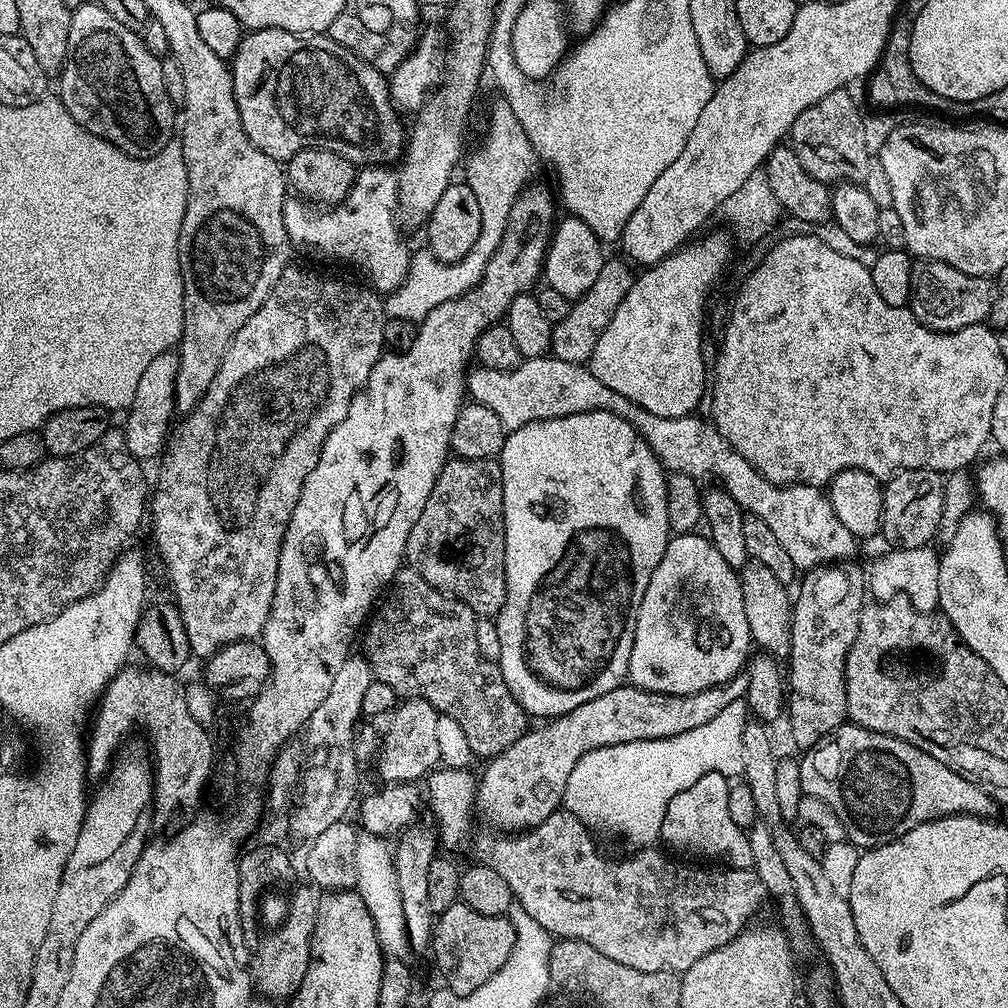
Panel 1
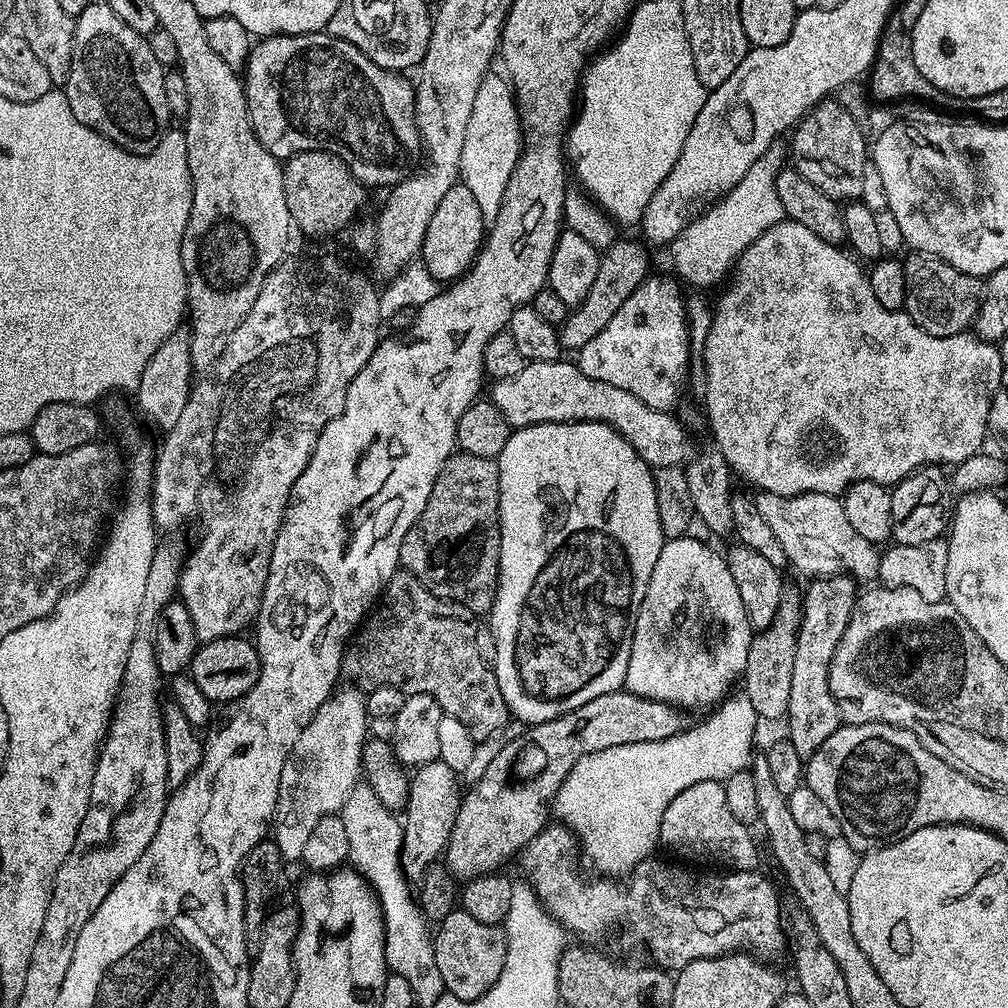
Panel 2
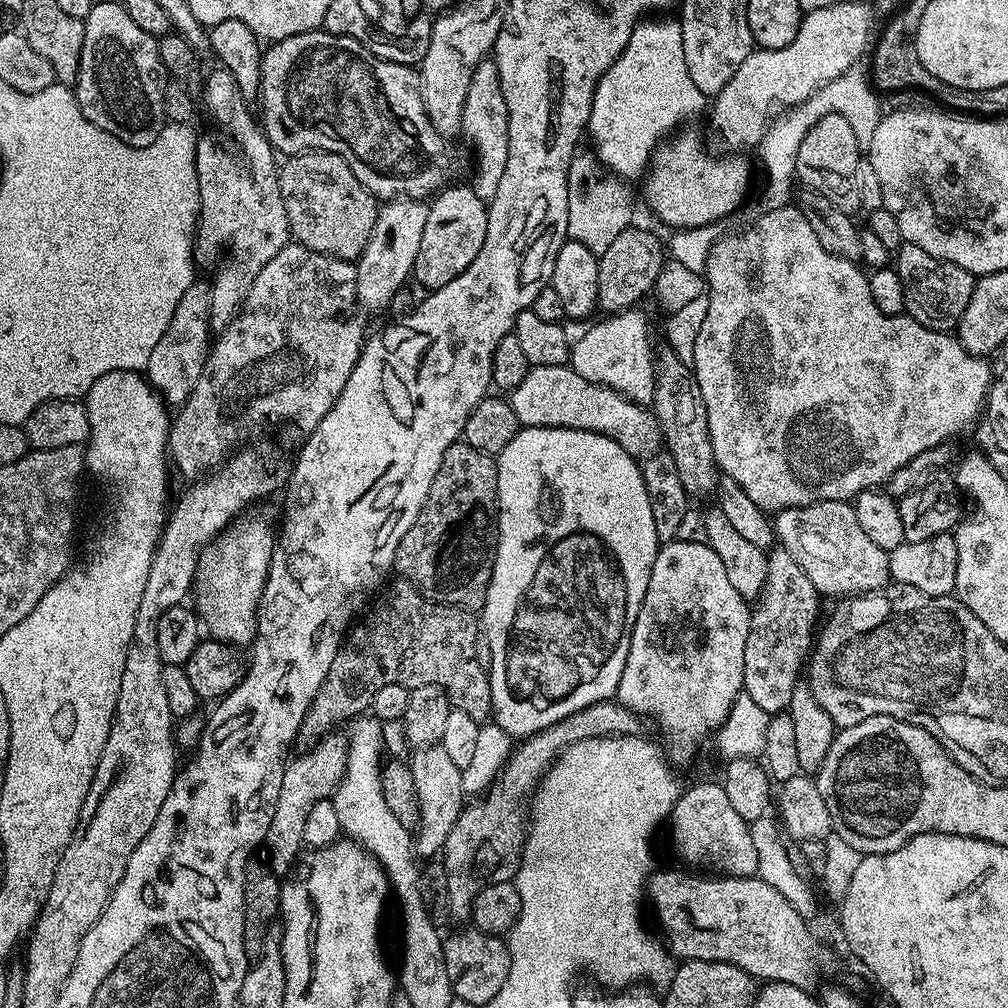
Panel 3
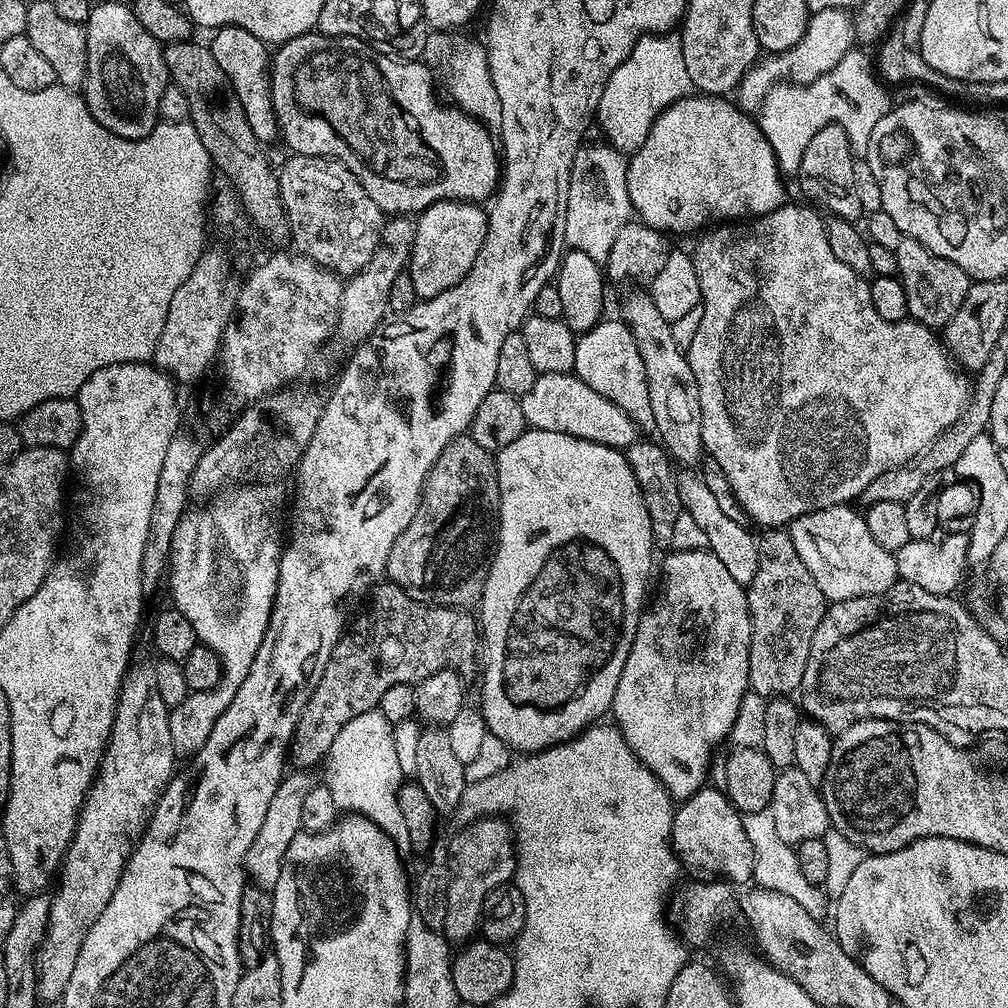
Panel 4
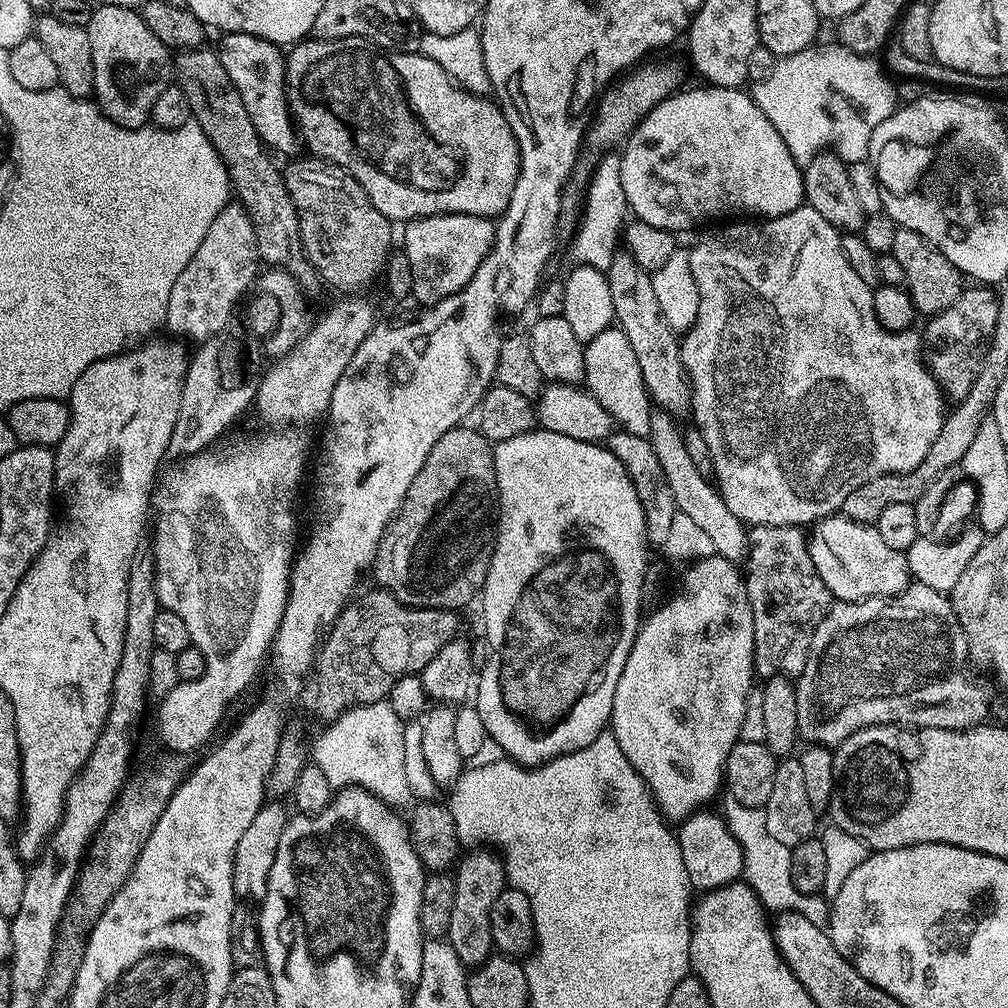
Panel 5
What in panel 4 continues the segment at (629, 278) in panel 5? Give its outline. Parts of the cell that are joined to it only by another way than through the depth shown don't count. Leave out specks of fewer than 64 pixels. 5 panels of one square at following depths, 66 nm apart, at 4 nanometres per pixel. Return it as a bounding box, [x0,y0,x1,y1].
[622,291,705,466]

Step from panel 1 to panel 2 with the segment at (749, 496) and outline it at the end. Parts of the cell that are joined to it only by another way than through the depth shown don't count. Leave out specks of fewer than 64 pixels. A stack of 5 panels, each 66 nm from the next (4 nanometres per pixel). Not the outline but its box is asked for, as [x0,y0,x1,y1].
[491,360,881,582]

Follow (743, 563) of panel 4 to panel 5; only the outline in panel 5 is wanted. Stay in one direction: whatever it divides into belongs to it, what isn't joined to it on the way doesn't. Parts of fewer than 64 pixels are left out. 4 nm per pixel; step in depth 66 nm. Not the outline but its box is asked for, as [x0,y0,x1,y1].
[647,411,749,562]

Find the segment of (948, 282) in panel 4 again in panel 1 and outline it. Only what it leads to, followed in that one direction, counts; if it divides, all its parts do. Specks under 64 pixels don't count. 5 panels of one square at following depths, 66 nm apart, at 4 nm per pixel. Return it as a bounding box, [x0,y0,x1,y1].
[907,259,997,332]

